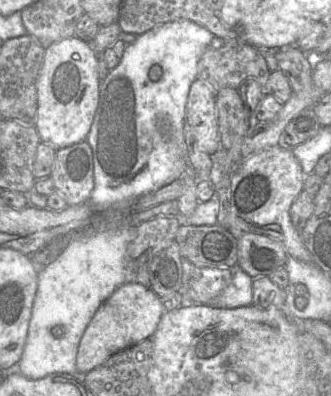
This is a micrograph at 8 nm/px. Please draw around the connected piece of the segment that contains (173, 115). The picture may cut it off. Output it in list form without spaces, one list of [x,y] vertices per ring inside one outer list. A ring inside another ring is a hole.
[[[186,19],[161,24],[141,35],[138,35],[136,40],[134,40],[132,43],[126,44],[120,63],[114,69],[110,70],[106,78],[101,81],[99,88],[98,107],[86,139],[92,149],[94,161],[94,188],[91,192],[88,203],[98,213],[98,216],[95,217],[96,221],[90,224],[88,227],[84,228],[84,230],[76,231],[75,233],[71,234],[71,240],[69,244],[55,260],[44,267],[38,268],[37,290],[32,306],[27,339],[21,359],[18,362],[19,373],[23,376],[32,380],[36,380],[44,378],[53,373],[75,374],[76,372],[78,372],[76,368],[76,355],[80,340],[86,327],[88,326],[97,309],[110,297],[110,295],[120,285],[129,281],[129,264],[126,256],[126,251],[129,243],[134,238],[136,226],[133,224],[129,224],[128,221],[124,220],[126,215],[130,212],[118,213],[117,210],[125,210],[137,198],[155,192],[158,189],[171,184],[173,181],[177,180],[186,172],[188,172],[190,168],[188,162],[187,147],[184,138],[186,102],[190,86],[197,78],[198,62],[203,52],[212,41],[213,37],[214,35],[206,28]],[[153,65],[159,65],[162,69],[162,76],[158,81],[152,81],[149,79],[148,76],[149,70]]]

